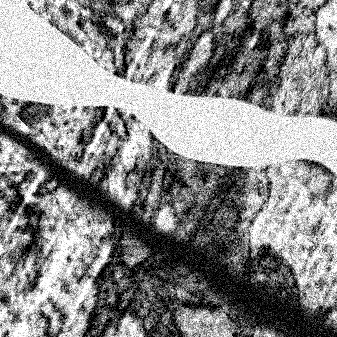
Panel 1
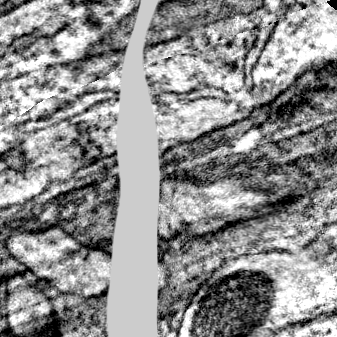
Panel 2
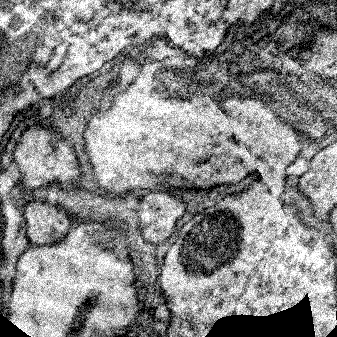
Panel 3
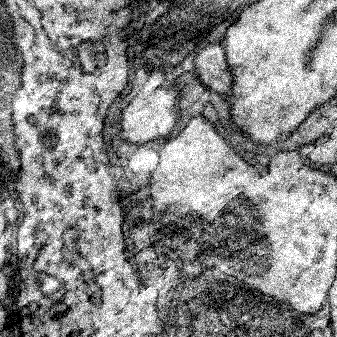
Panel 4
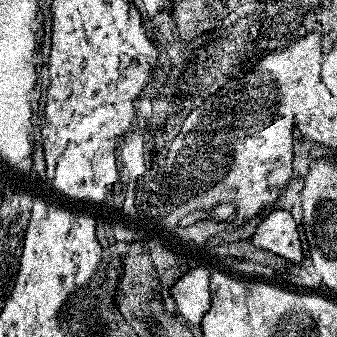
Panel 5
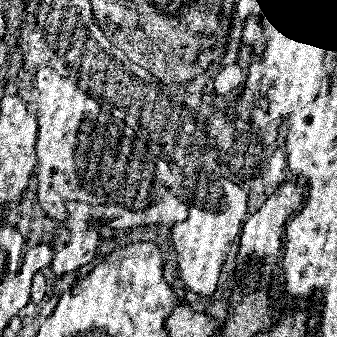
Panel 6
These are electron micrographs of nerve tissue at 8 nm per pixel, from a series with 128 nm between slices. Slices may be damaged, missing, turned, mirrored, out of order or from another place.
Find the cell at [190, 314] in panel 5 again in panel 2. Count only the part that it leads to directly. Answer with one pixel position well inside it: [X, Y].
[27, 311]

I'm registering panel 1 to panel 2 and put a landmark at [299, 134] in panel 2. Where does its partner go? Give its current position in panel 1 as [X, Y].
[203, 86]

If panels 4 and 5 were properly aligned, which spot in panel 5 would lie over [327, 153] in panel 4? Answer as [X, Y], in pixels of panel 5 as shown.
[273, 226]

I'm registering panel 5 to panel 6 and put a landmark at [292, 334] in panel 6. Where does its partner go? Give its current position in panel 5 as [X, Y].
[81, 303]

